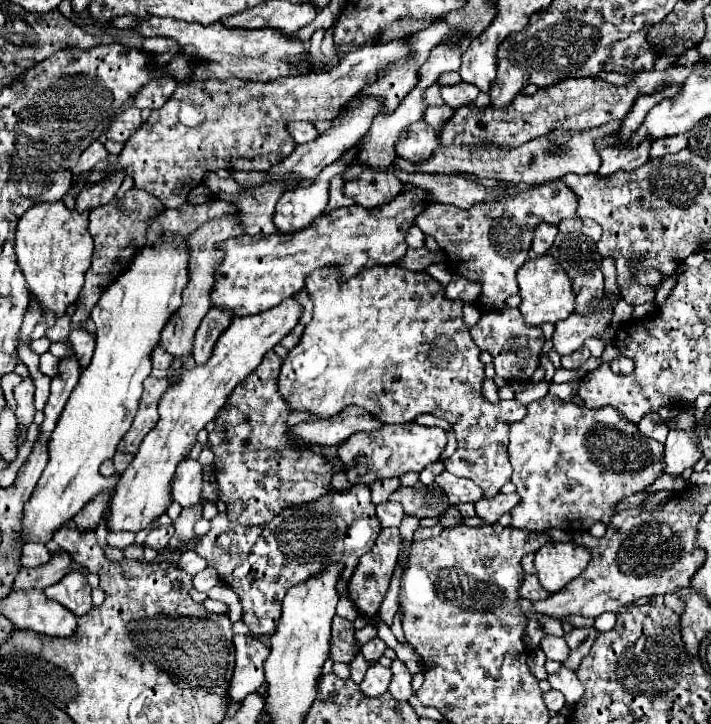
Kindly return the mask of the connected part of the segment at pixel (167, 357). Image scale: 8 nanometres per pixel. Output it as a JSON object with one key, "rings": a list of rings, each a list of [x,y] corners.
{"rings":[[[157,346],[153,350],[153,366],[155,368],[169,368],[173,364],[173,356],[165,350],[161,350],[161,346]]]}

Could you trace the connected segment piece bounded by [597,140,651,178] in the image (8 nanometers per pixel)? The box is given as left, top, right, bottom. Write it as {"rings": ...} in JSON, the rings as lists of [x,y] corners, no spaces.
{"rings":[[[643,142],[639,148],[633,148],[633,150],[621,150],[621,148],[607,148],[607,150],[601,150],[599,156],[601,156],[601,166],[597,170],[597,176],[601,178],[607,178],[609,174],[615,174],[619,170],[623,172],[629,172],[629,170],[635,170],[639,166],[643,166],[647,160],[649,160],[649,146],[651,142]]]}

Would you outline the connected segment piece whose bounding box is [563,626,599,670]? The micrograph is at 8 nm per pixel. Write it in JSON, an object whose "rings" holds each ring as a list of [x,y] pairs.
{"rings":[[[583,626],[583,628],[573,628],[573,632],[565,634],[563,638],[567,640],[569,648],[571,648],[571,656],[567,658],[567,662],[563,666],[577,670],[577,666],[581,664],[583,656],[591,650],[595,638],[599,636],[599,632],[593,626]]]}

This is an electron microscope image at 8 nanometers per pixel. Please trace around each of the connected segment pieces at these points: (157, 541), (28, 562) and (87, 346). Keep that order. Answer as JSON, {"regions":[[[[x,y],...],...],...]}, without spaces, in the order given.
{"regions":[[[[155,528],[153,532],[147,534],[143,546],[153,548],[153,550],[163,550],[163,548],[167,548],[171,536],[173,536],[173,528]]],[[[25,544],[21,552],[21,566],[35,568],[35,566],[47,564],[49,558],[51,558],[51,552],[43,544]]],[[[75,328],[73,330],[73,350],[75,350],[75,354],[79,354],[83,368],[89,366],[89,358],[93,354],[93,348],[95,348],[95,338],[89,332]]]]}

